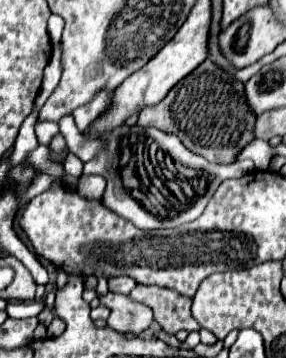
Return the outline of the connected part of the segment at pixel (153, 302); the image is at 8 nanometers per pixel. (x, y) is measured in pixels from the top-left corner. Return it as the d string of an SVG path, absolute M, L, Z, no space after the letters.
M136 285L130 291L130 297L134 297L134 301L148 305L154 311L154 321L170 335L176 335L182 329L188 333L200 331L200 325L190 313L190 297L156 285Z

